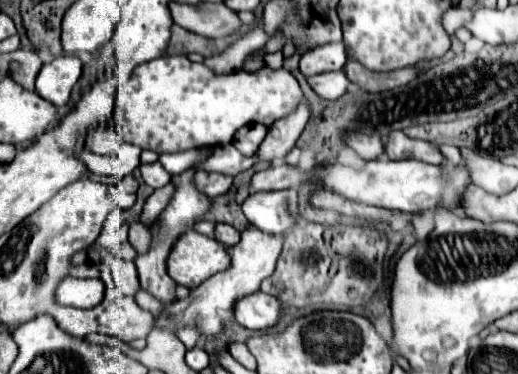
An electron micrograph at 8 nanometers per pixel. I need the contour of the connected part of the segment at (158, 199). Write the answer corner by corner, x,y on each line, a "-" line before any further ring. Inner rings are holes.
168,184
166,188
154,190
154,194
152,194
152,196
146,200
146,204
144,204
144,212
142,212
142,216
140,216
142,224
150,226
150,224
160,216
160,212
166,208
166,204
168,204
168,200
170,200
172,194
174,194
174,186
172,186
172,184

